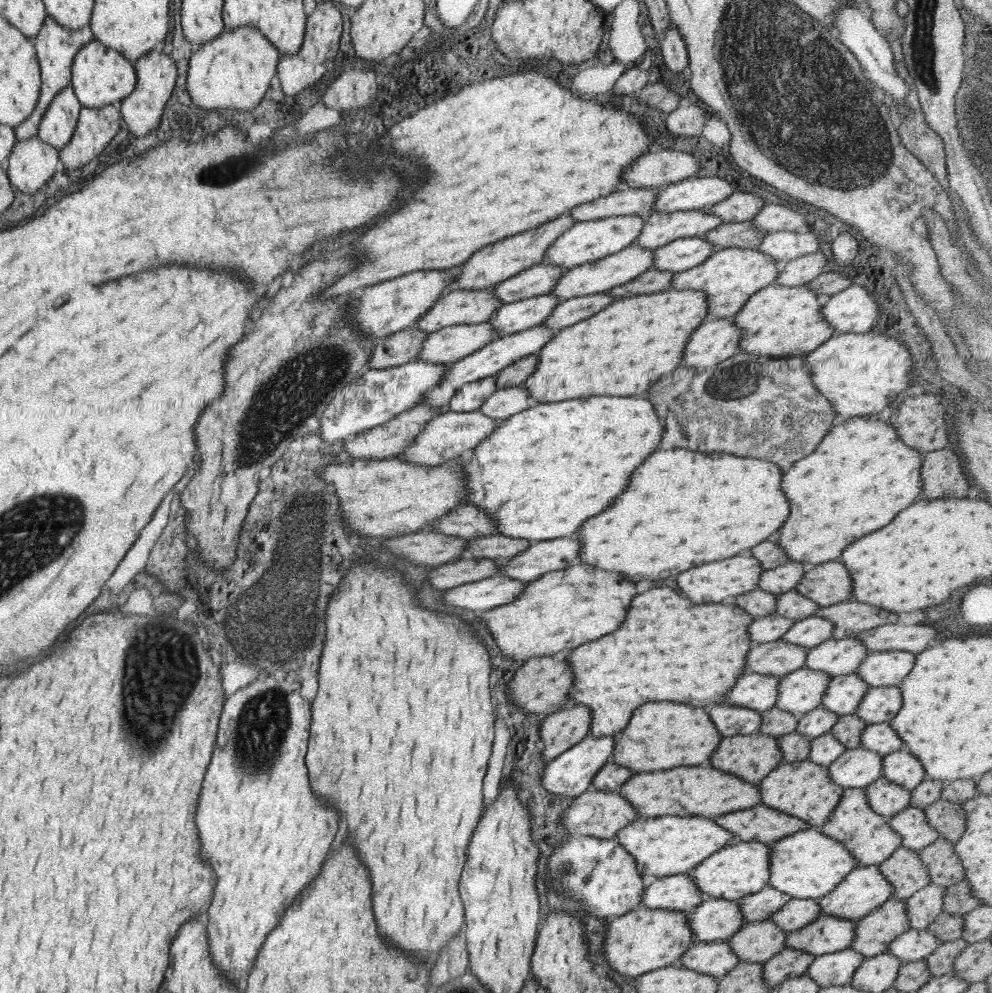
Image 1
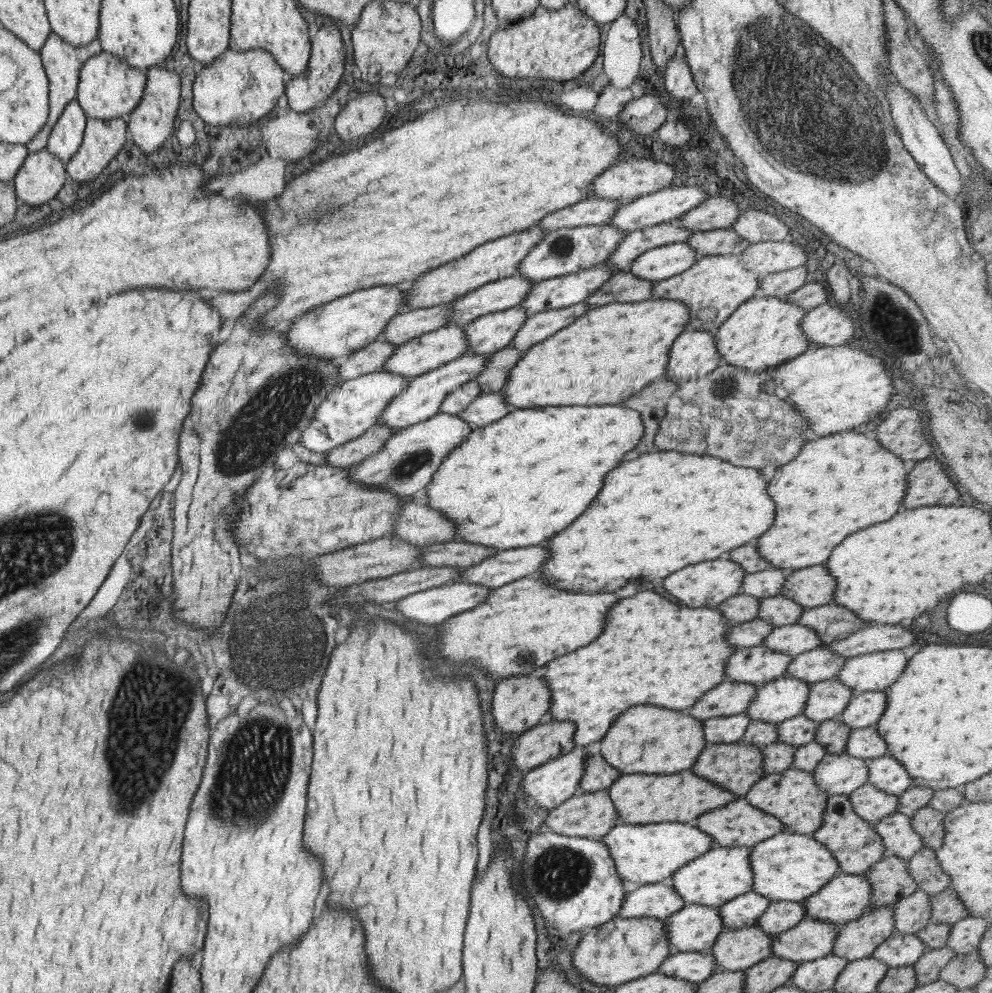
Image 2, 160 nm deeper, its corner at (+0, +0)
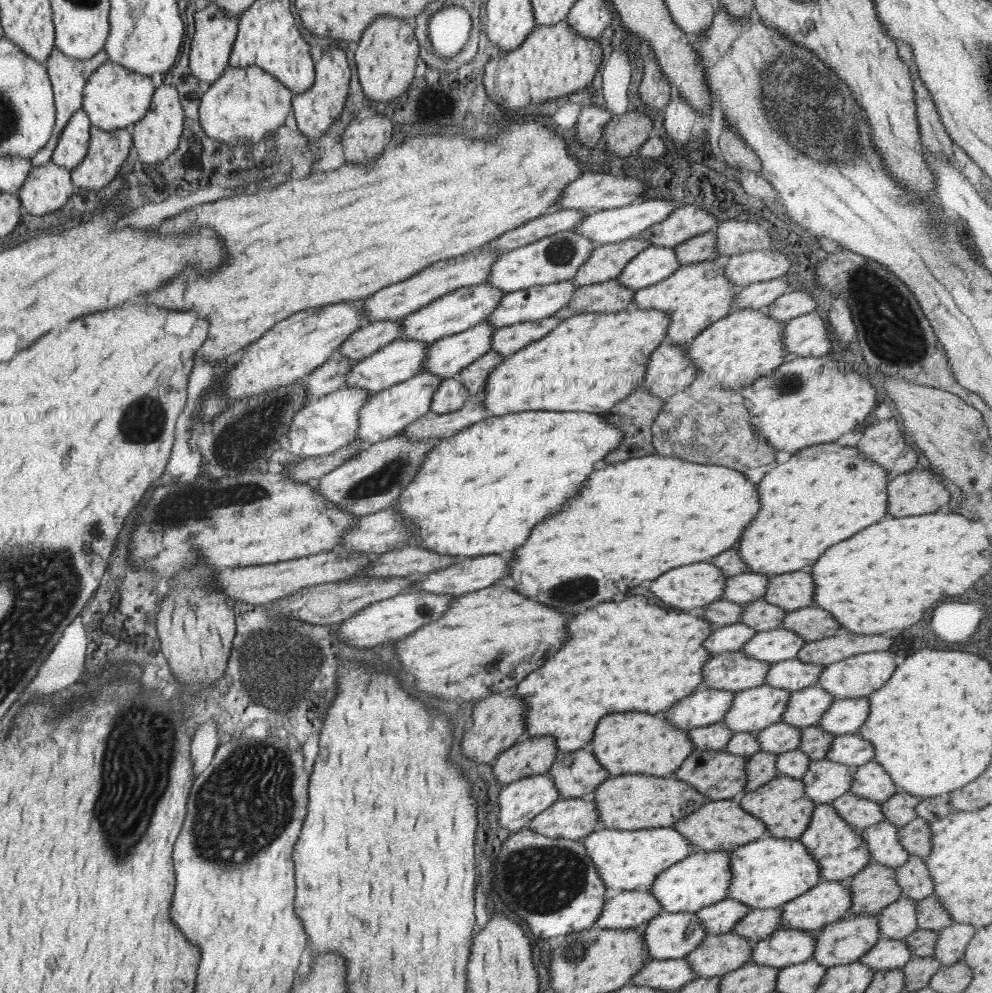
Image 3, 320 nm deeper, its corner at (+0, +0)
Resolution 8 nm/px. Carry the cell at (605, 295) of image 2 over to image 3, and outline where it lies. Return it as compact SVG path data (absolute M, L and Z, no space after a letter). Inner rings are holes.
M618 279L580 286L571 293L567 304L552 315L562 321L587 312L619 312L631 307L634 292L619 284Z

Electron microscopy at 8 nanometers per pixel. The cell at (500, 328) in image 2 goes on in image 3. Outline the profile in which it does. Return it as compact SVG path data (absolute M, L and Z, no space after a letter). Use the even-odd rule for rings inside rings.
M483 320L467 330L430 343L420 366L421 372L445 379L456 377L462 368L490 350L490 336L495 329Z

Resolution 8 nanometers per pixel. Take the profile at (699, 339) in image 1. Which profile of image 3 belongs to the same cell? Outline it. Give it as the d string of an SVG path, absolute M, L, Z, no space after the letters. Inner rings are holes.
M662 342L648 356L645 374L638 387L666 400L687 388L697 378L697 371L684 355L683 344Z

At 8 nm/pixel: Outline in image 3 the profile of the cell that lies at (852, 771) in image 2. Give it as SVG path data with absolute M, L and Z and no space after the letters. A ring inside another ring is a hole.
M825 758L809 761L807 770L800 778L801 784L803 785L804 795L809 800L812 800L815 805L830 803L838 796L849 792L853 770L854 768L851 766L837 764L836 762L831 762Z

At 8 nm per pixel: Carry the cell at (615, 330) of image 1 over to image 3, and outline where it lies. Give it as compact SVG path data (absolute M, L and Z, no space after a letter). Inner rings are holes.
M634 307L563 319L539 340L503 358L487 375L481 404L489 416L523 411L600 414L642 382L648 356L665 341L668 322L664 312Z

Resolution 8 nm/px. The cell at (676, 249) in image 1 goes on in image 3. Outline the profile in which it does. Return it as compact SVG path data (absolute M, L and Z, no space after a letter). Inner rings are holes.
M648 246L631 258L615 279L636 291L667 278L677 267L673 248Z

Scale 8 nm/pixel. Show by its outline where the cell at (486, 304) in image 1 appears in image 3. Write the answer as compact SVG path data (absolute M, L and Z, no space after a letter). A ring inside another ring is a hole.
M400 319L367 322L338 346L336 356L359 361L397 338L400 338Z

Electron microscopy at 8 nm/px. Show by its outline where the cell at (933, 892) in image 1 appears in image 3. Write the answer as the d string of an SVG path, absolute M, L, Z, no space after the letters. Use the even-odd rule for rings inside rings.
M901 896L876 913L877 927L881 938L903 940L917 930L915 905L915 900Z

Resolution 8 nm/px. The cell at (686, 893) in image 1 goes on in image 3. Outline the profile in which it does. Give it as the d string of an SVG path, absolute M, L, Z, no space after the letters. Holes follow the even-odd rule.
M645 890L621 891L605 899L595 926L599 929L639 929L662 912L654 896Z

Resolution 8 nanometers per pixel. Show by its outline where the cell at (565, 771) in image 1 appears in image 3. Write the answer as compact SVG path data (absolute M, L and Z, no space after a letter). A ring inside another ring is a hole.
M546 772L507 783L497 793L498 825L517 831L558 798L552 778Z

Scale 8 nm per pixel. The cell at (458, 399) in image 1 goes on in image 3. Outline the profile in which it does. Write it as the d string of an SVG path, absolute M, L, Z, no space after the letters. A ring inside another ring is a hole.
M443 379L431 395L429 411L435 414L447 414L459 410L470 395L459 379Z

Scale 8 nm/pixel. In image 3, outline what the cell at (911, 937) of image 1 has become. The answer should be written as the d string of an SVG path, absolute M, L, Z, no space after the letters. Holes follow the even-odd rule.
M880 938L866 954L859 958L858 962L875 972L884 969L901 970L912 958L911 951L904 940Z

